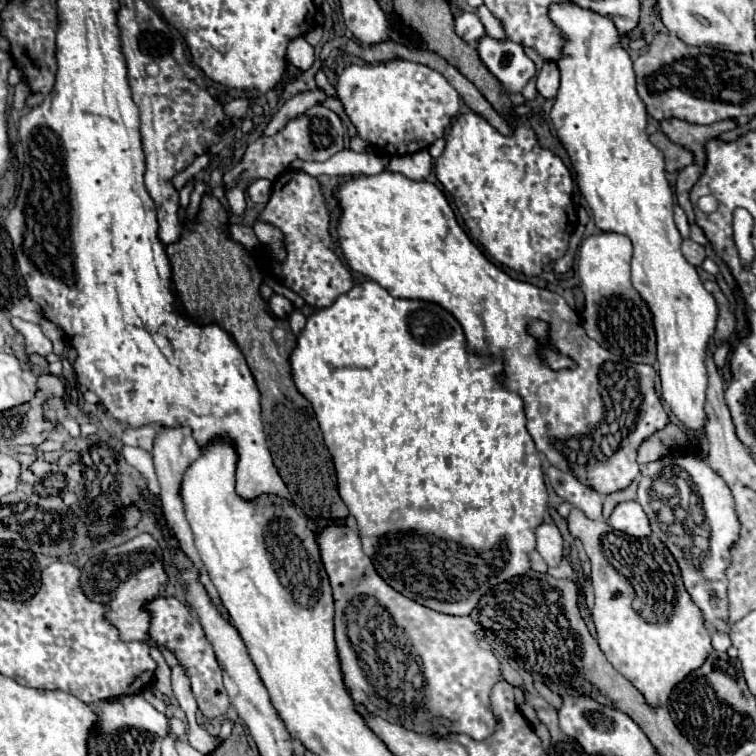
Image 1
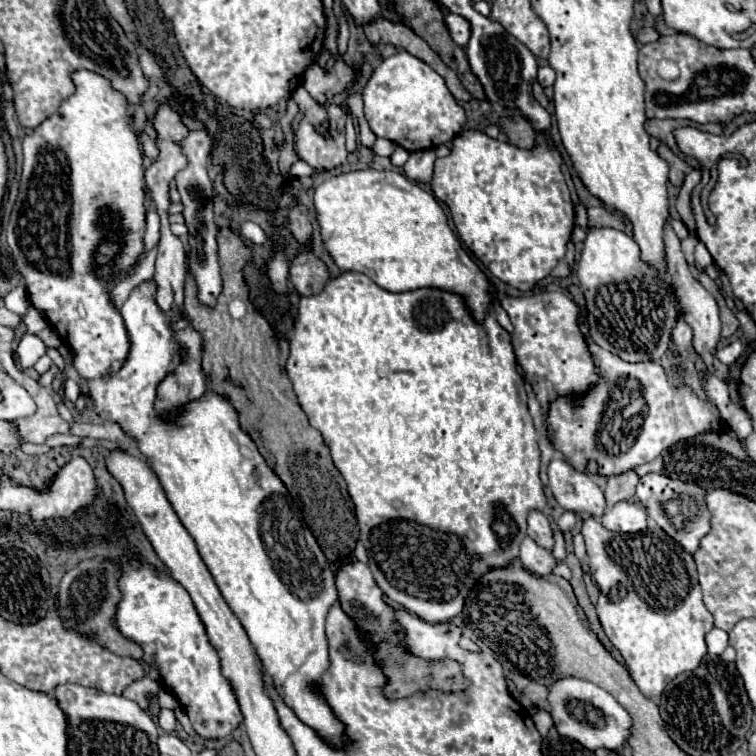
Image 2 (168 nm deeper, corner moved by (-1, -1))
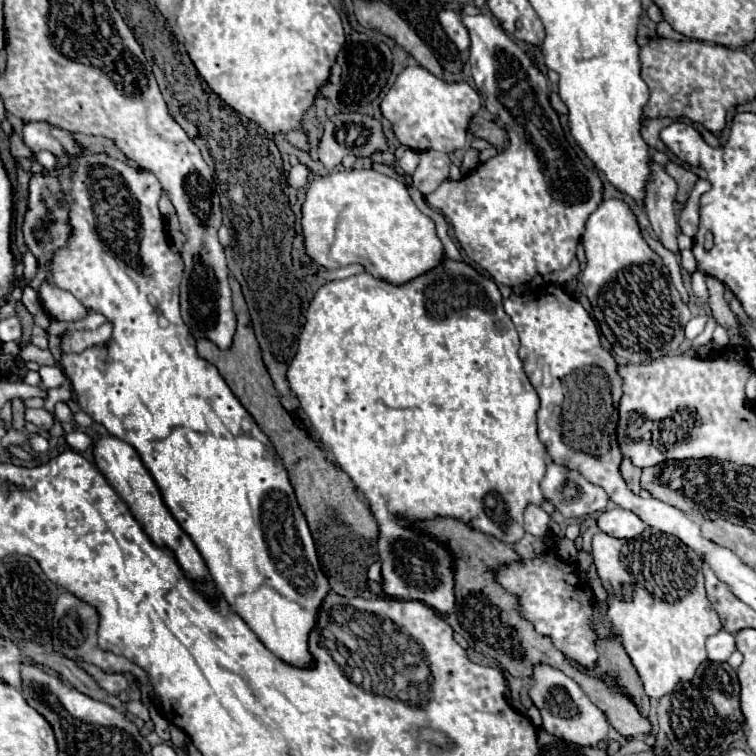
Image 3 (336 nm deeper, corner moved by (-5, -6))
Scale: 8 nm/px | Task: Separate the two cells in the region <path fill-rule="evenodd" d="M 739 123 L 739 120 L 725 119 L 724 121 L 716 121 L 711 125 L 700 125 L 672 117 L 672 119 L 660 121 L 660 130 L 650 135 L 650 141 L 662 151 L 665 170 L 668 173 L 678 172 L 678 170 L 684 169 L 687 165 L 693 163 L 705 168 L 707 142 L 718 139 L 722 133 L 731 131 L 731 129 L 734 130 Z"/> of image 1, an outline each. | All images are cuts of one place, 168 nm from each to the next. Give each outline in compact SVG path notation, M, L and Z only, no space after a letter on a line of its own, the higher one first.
M672 117L672 119L660 121L660 130L673 143L685 147L685 150L692 151L694 163L705 168L707 142L718 139L722 133L734 130L739 123L739 120L725 119L711 125L700 125Z
M662 130L650 135L650 141L662 151L666 172L678 172L678 170L694 163L693 152L685 150L685 147L678 146L677 143L673 143L665 133L662 133Z

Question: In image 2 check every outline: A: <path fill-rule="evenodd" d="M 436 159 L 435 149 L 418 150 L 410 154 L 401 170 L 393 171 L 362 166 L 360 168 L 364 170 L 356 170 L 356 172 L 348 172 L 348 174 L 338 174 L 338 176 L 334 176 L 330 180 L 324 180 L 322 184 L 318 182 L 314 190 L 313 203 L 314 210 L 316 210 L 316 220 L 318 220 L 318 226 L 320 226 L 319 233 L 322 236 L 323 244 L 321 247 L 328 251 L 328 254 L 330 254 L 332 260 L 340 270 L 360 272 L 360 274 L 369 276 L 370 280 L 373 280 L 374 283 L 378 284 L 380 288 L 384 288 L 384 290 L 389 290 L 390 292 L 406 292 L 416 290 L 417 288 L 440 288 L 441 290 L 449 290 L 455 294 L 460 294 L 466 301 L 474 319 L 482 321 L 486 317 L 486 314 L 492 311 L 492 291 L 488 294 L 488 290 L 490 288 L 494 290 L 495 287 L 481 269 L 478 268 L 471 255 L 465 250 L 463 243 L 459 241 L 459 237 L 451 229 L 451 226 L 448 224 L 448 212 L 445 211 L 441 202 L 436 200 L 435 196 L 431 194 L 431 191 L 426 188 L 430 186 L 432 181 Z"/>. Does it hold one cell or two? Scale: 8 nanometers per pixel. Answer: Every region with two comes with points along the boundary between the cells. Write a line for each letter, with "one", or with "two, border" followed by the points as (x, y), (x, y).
A: two, border (401, 169), (407, 177), (418, 184), (426, 186)

